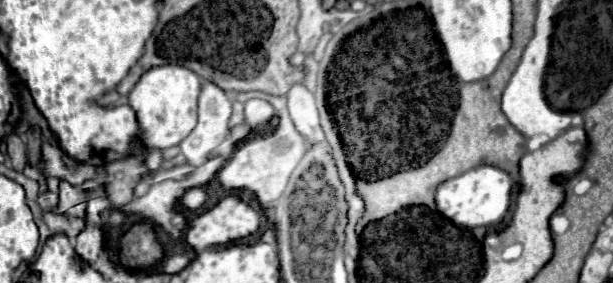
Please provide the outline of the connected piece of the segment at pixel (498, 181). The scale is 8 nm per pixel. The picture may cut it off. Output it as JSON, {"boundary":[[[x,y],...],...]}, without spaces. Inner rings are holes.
{"boundary":[[[491,165],[473,167],[467,173],[439,185],[437,207],[455,225],[461,225],[461,227],[491,227],[491,225],[501,223],[501,219],[505,217],[505,213],[509,209],[511,185],[513,185],[513,181],[511,181],[509,173],[505,173],[497,167],[491,167]]]}

